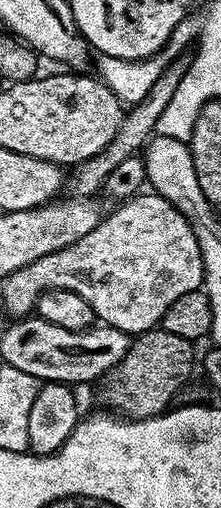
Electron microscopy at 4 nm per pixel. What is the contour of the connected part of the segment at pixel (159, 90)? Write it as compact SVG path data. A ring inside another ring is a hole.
M191 51L184 52L178 55L172 62L171 60L165 65L161 76L154 80L153 87L147 92L142 101L135 103L126 113L122 124L119 125L118 133L111 140L110 144L98 154L91 157L90 160L80 163L73 169L70 176L69 189L75 197L93 197L102 189L106 180L106 176L118 168L124 160L128 160L130 156L139 153L155 133L155 128L158 120L162 116L162 112L166 110L170 99L177 91L179 84L182 82L183 76L190 68L192 63Z

